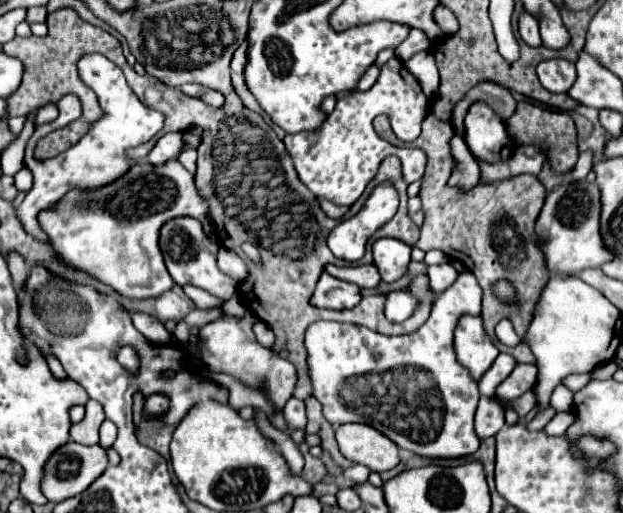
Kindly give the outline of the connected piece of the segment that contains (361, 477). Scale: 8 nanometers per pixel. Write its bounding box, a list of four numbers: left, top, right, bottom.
[342,465,368,487]

